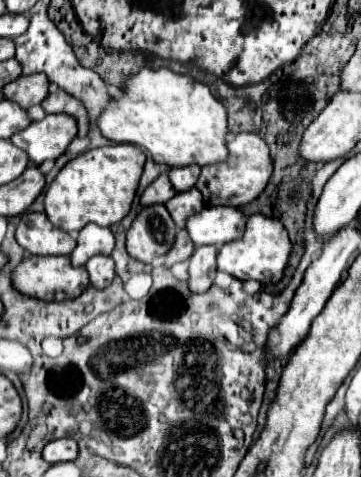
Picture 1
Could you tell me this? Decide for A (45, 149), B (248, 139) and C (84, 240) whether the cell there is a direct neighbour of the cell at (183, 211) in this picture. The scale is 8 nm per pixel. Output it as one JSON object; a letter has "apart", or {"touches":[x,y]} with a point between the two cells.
{"A":"apart","B":{"touches":[201,194]},"C":"apart"}

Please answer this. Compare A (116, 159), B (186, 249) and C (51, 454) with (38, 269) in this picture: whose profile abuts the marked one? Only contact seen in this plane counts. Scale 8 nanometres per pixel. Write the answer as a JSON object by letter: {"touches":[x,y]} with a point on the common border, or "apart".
{"A":"apart","B":"apart","C":"apart"}

